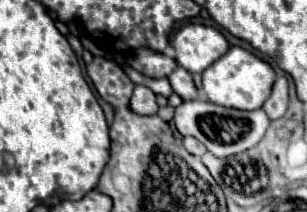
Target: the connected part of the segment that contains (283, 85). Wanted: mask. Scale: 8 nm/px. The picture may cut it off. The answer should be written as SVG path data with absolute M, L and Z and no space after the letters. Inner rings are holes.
M277 77L271 97L265 101L263 109L269 119L279 119L287 111L287 99L289 99L289 83L285 77Z

